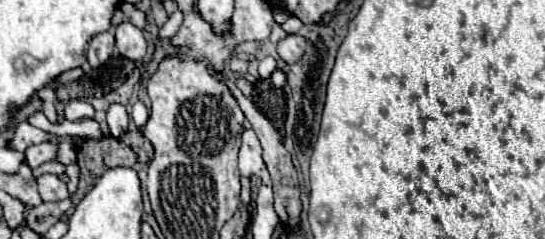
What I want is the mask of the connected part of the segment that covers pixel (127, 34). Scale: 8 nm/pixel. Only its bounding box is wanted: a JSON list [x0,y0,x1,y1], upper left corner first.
[115,23,147,61]

